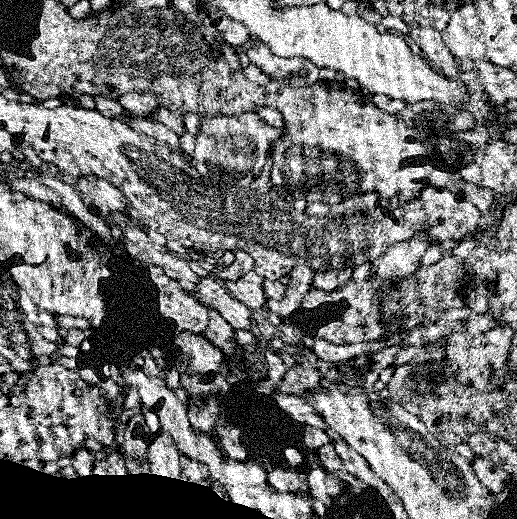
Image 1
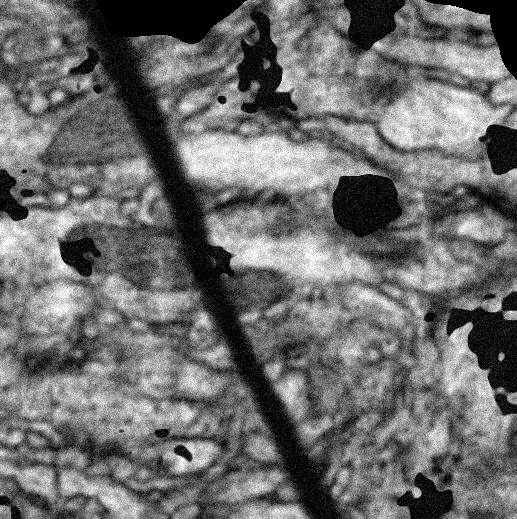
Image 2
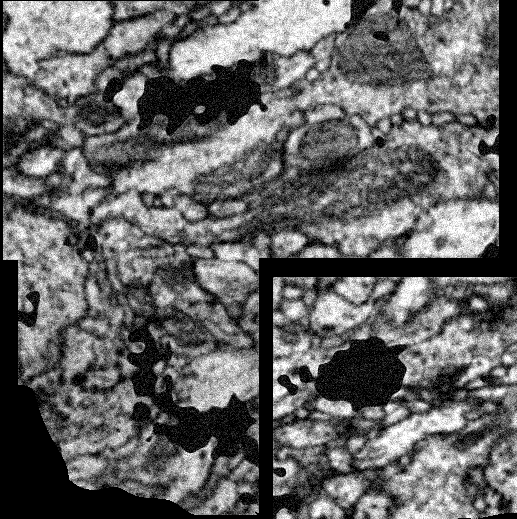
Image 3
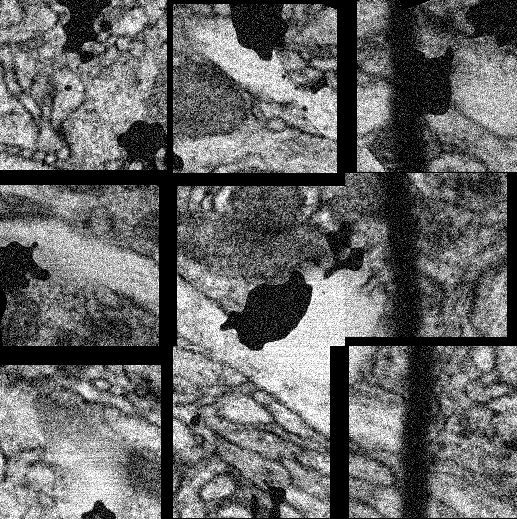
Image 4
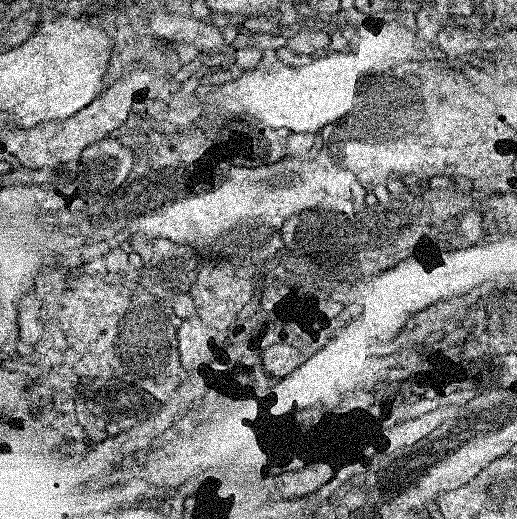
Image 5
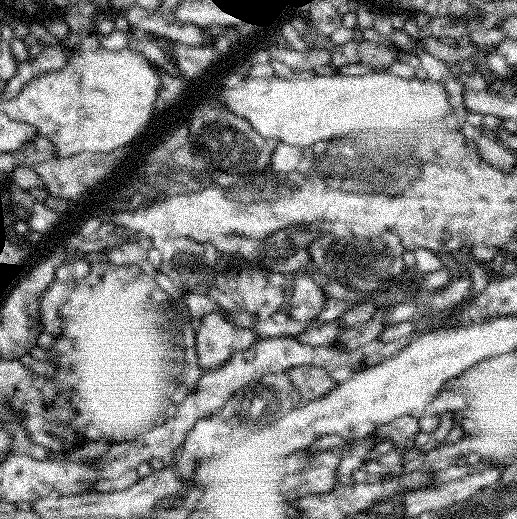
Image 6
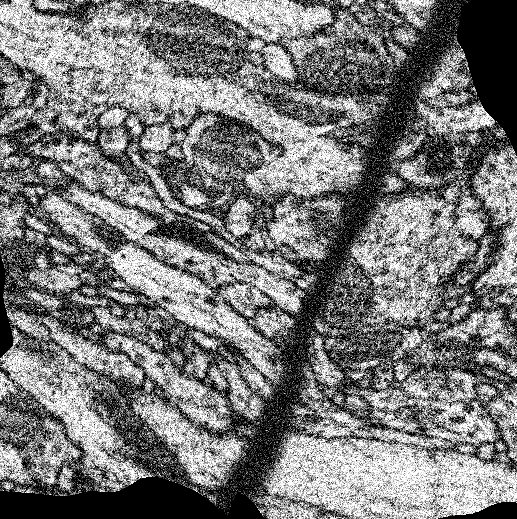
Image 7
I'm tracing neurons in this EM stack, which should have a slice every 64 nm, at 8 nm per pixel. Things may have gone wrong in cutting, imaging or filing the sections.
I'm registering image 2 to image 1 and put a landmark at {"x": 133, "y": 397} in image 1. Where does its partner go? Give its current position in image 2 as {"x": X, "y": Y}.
{"x": 90, "y": 505}

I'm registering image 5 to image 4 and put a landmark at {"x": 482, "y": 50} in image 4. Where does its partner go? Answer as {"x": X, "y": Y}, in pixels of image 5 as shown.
{"x": 62, "y": 33}

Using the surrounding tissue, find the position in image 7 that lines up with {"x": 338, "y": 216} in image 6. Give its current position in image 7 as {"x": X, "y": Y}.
{"x": 213, "y": 103}

